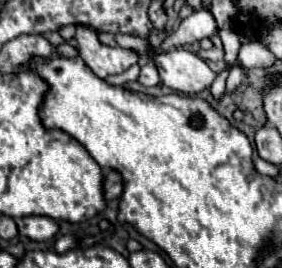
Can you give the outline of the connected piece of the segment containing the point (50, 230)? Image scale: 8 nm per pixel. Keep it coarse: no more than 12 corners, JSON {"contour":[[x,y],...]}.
{"contour":[[48,216],[16,218],[22,236],[52,240],[60,230]]}

